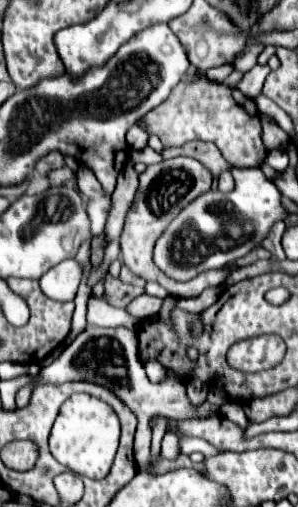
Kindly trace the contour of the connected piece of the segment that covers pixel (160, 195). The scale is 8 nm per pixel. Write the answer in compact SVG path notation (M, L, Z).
M175 157L175 159L167 159L163 163L157 163L157 165L149 165L147 171L143 175L139 175L139 189L135 195L135 203L133 203L131 211L127 213L125 227L119 237L121 259L123 259L123 265L127 265L131 269L131 273L135 273L137 277L141 277L145 281L157 281L173 297L197 297L203 289L207 289L211 285L223 285L223 281L231 273L233 263L229 263L227 267L217 269L217 271L215 269L203 271L195 279L179 283L179 281L173 281L167 275L163 275L163 271L159 271L159 267L153 261L153 247L155 247L155 241L159 239L159 235L167 229L171 219L175 219L183 207L187 207L199 195L211 191L211 183L213 183L213 175L197 159L191 159L191 157Z

